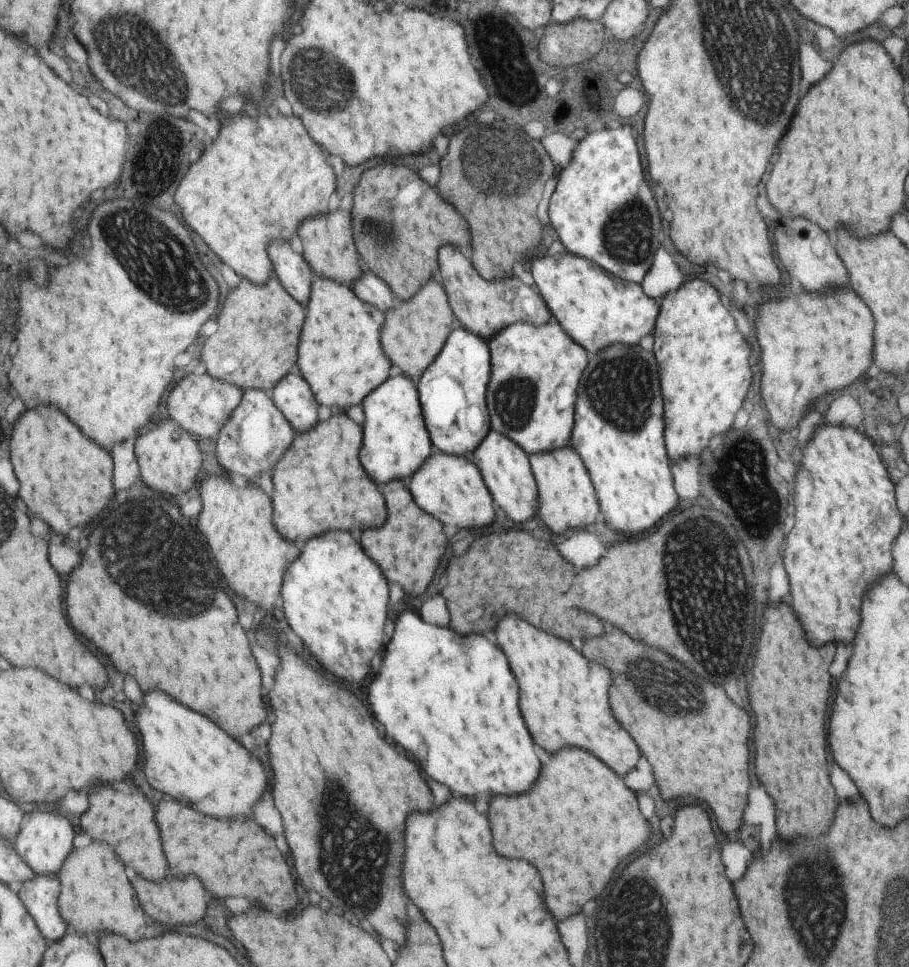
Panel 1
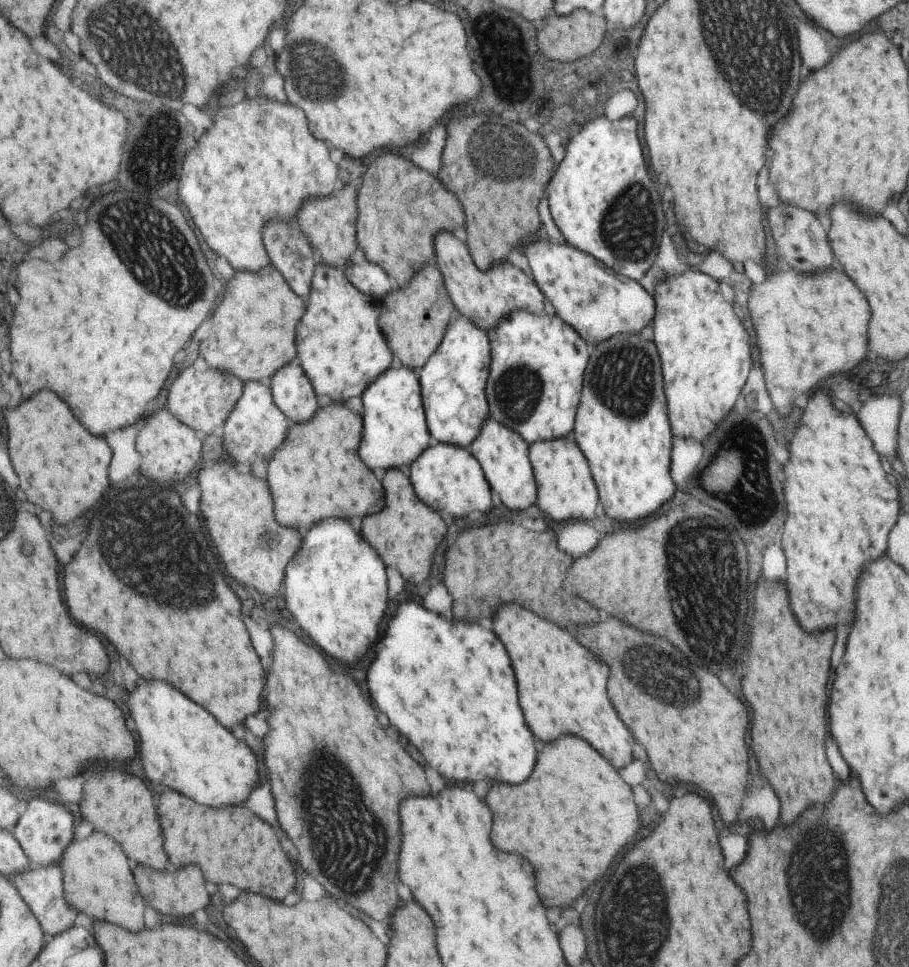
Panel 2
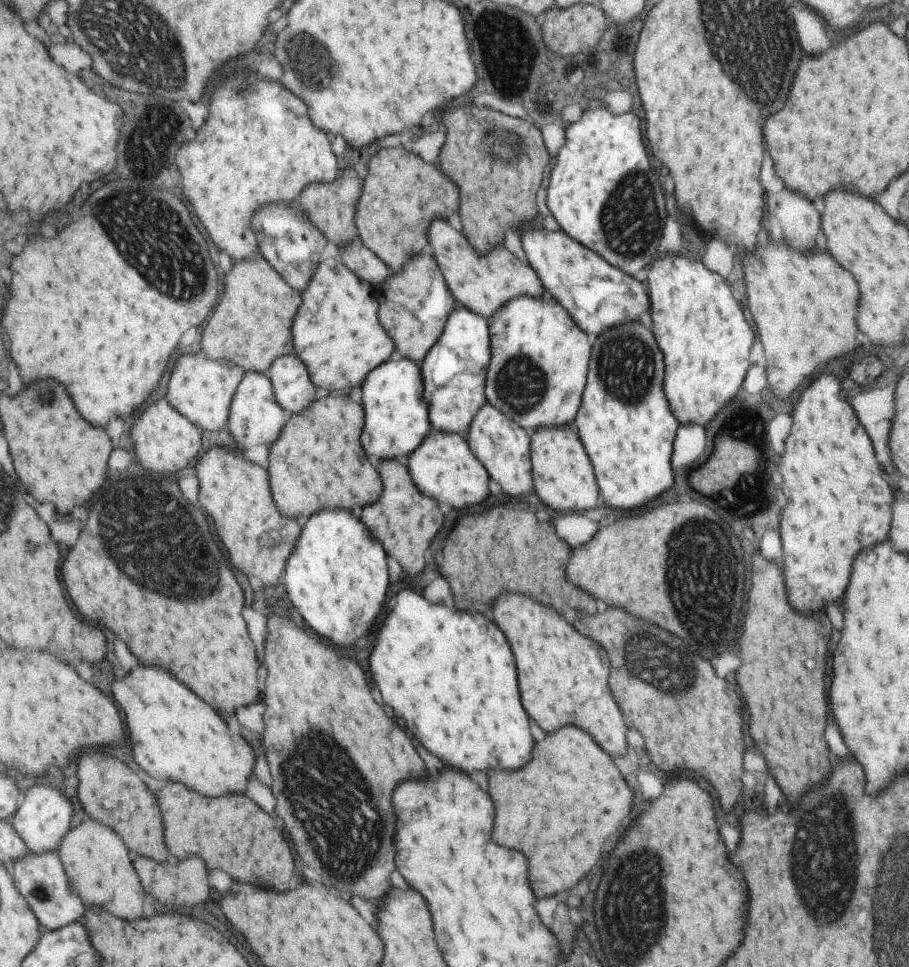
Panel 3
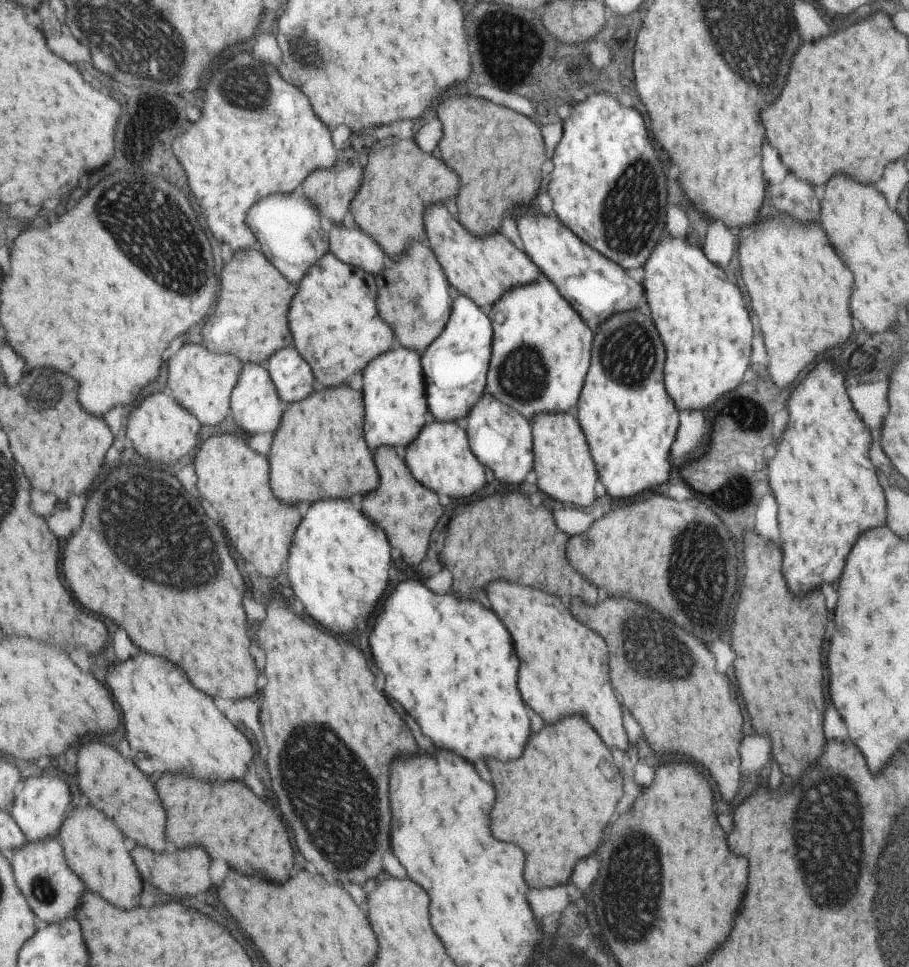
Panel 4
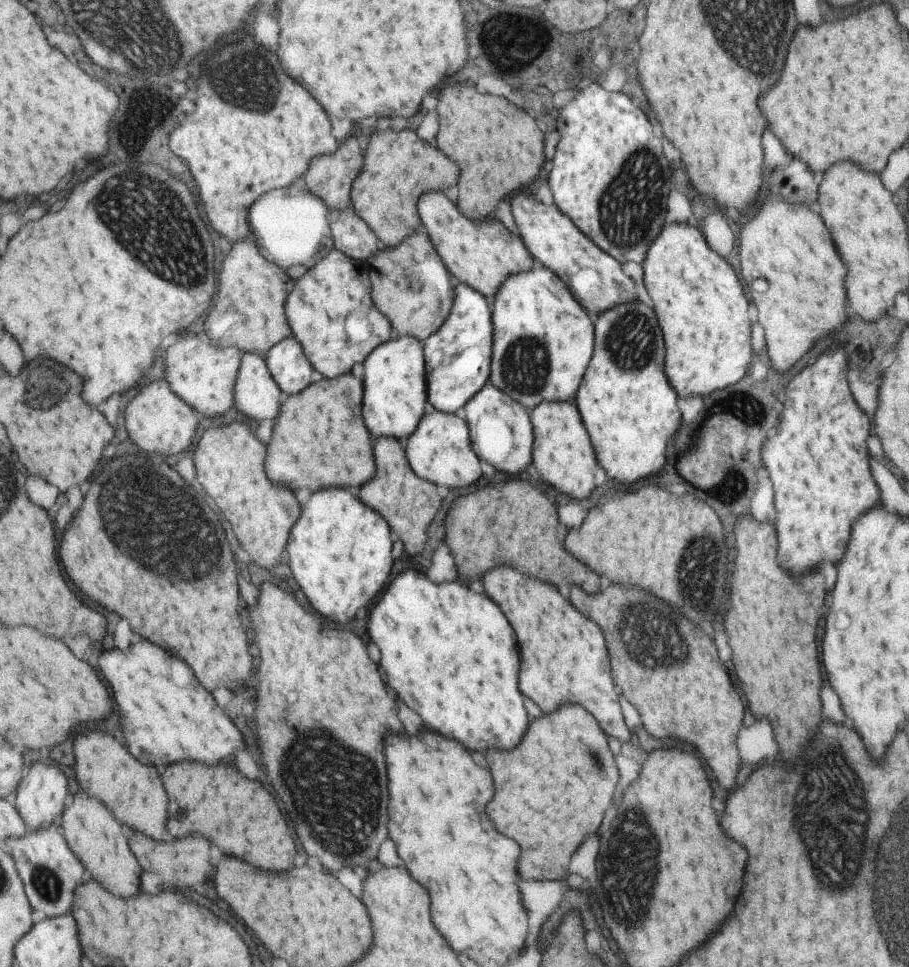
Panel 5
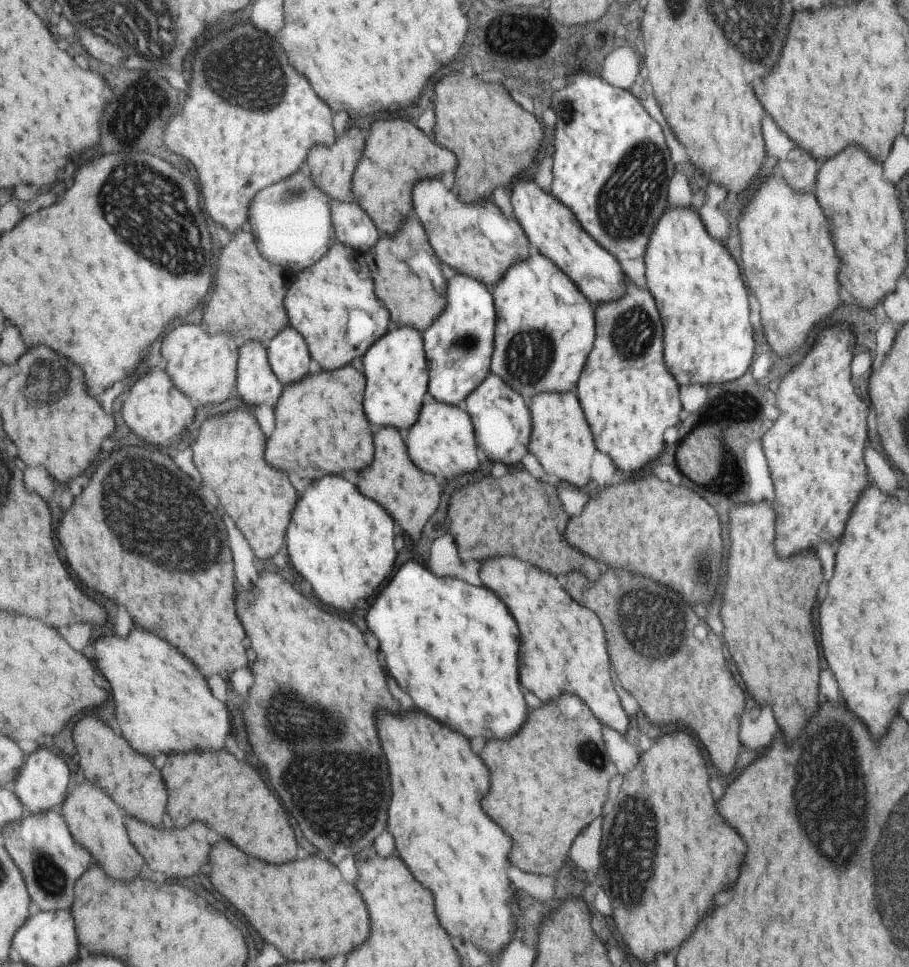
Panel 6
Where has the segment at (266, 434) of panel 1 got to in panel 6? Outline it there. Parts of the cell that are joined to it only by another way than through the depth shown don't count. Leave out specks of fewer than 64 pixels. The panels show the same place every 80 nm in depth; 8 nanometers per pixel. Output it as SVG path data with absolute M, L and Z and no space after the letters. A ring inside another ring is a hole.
M259 341L241 342L237 394L243 402L249 408L268 404L275 409L284 389L269 362L268 349Z

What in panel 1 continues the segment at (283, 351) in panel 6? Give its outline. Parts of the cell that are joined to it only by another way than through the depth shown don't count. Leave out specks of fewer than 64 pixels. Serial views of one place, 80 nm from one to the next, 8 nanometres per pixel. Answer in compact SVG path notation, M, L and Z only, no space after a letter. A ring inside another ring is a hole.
M295 370L287 378L281 379L270 395L277 408L285 413L293 428L299 432L311 430L319 422L319 404L311 386L299 371Z

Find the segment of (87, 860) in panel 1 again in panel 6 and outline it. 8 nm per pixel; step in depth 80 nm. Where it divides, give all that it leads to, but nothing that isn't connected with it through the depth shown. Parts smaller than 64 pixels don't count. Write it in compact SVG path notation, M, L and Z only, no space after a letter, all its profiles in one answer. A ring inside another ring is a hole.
M81 784L77 786L77 792L69 794L63 812L69 820L69 826L73 824L73 836L77 836L77 840L81 840L81 844L85 844L89 852L93 852L95 862L103 866L105 872L109 872L109 876L113 876L115 880L119 878L123 882L133 882L143 872L145 860L129 840L129 832L123 824L125 812L121 812L120 806L113 800L112 796L105 794L103 790L97 790L93 784ZM87 818L91 818L91 822L87 822Z

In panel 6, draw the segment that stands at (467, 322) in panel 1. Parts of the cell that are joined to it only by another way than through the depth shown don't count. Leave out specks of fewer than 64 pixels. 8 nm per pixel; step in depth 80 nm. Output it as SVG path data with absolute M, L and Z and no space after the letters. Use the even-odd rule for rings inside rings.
M441 180L419 182L414 188L413 214L424 225L436 253L457 273L468 274L484 282L489 290L517 261L526 259L532 250L517 220L509 220L492 200L467 204L443 186Z

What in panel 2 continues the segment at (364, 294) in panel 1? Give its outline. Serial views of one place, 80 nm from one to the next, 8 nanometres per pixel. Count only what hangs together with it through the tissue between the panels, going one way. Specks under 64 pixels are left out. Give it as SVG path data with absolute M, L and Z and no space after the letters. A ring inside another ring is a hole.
M365 262L365 264L352 263L345 272L348 279L353 284L357 284L357 288L361 288L361 292L365 292L373 298L381 298L381 302L396 288L391 276L381 266L375 266L371 262Z

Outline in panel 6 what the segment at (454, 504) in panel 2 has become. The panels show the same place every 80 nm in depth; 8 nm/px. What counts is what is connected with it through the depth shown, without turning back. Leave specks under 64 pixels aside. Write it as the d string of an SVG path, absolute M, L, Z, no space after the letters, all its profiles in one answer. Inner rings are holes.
M428 398L422 408L420 419L407 432L408 453L413 462L423 471L433 476L442 476L446 481L453 480L465 473L477 472L479 462L479 445L472 416L455 405L448 405Z

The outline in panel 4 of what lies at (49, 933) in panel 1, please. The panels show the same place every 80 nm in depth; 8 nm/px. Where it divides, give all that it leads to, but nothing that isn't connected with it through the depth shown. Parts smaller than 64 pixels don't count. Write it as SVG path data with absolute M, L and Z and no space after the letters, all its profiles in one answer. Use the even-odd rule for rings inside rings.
M51 838L38 843L28 842L22 849L14 852L11 860L21 892L28 897L36 916L47 925L75 917L83 904L84 882L81 882L81 877L69 868L63 846L59 842L61 842L59 838Z

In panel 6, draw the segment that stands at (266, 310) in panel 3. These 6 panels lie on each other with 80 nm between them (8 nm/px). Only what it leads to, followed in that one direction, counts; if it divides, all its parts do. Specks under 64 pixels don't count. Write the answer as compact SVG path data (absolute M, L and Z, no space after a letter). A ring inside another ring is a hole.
M250 228L239 231L221 249L215 289L211 304L203 313L203 324L213 335L231 333L240 342L259 341L267 348L270 340L291 326L286 299L296 275L281 265L274 265L260 253Z

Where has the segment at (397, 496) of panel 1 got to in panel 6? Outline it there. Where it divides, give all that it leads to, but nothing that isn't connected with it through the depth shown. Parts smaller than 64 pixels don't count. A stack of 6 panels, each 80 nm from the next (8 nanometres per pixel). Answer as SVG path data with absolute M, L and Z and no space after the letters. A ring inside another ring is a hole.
M395 427L383 428L377 432L375 440L375 462L369 470L365 470L359 476L359 484L361 488L365 488L365 492L369 492L369 496L373 496L373 500L385 504L385 508L393 512L397 524L405 530L405 534L413 538L413 542L419 542L427 522L433 518L441 504L443 488L437 478L433 478L432 474L425 474L425 471L413 462L412 456L408 453L406 433Z

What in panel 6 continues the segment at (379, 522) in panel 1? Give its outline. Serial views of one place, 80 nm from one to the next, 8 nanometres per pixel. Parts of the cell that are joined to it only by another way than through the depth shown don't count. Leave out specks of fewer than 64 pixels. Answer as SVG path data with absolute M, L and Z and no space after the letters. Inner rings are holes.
M347 366L337 372L309 376L297 386L286 386L275 406L273 436L268 438L267 460L277 470L295 472L305 480L319 480L347 470L361 472L371 466L375 444L363 406L365 374Z

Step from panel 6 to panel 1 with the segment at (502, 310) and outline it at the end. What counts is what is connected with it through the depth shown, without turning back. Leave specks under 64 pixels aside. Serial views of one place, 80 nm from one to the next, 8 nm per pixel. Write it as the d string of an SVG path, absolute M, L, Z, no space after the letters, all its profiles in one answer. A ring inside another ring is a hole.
M553 319L549 320L547 324L538 327L528 325L527 323L513 323L509 327L502 329L502 331L497 334L497 336L491 338L488 343L491 345L490 351L492 352L493 365L493 377L489 383L489 410L492 416L492 430L500 432L504 437L508 437L508 439L513 441L518 447L524 449L524 453L527 456L555 451L556 449L569 446L567 442L571 438L576 388L579 384L581 370L583 370L585 364L587 364L587 354L585 354L584 348L581 348L576 341L573 341L572 337L570 337Z

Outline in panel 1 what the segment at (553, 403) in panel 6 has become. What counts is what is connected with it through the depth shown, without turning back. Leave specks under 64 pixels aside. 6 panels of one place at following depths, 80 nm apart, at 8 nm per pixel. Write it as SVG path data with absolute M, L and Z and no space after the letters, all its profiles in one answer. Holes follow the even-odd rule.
M567 446L555 451L529 456L531 456L531 469L535 477L536 489L539 496L537 513L545 525L546 534L568 534L575 531L576 528L585 528L585 526L593 524L595 518L597 518L597 514L599 514L597 498L595 498L591 479L579 455L570 446Z

